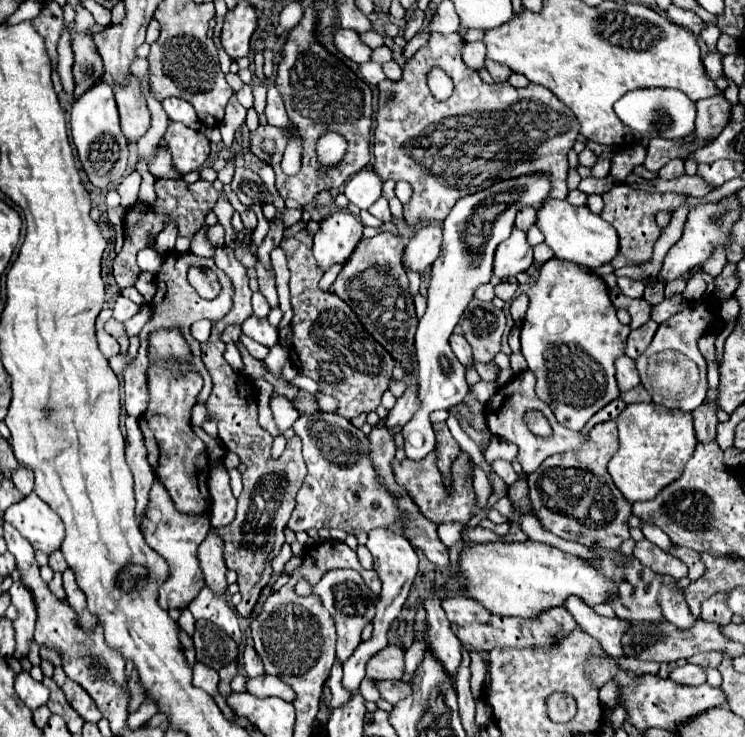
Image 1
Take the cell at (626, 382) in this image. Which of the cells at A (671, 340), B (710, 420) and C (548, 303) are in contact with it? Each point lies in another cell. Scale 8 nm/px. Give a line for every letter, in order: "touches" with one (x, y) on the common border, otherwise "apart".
A: touches (637, 371)
B: apart
C: touches (615, 372)

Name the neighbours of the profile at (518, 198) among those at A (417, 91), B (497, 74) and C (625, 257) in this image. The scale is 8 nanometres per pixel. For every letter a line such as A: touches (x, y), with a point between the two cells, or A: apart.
A: touches (495, 183)
B: apart
C: apart

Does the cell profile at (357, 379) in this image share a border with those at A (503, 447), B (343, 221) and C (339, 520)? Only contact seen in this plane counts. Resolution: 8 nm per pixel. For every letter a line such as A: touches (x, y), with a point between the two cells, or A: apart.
A: apart
B: touches (313, 255)
C: touches (342, 416)

